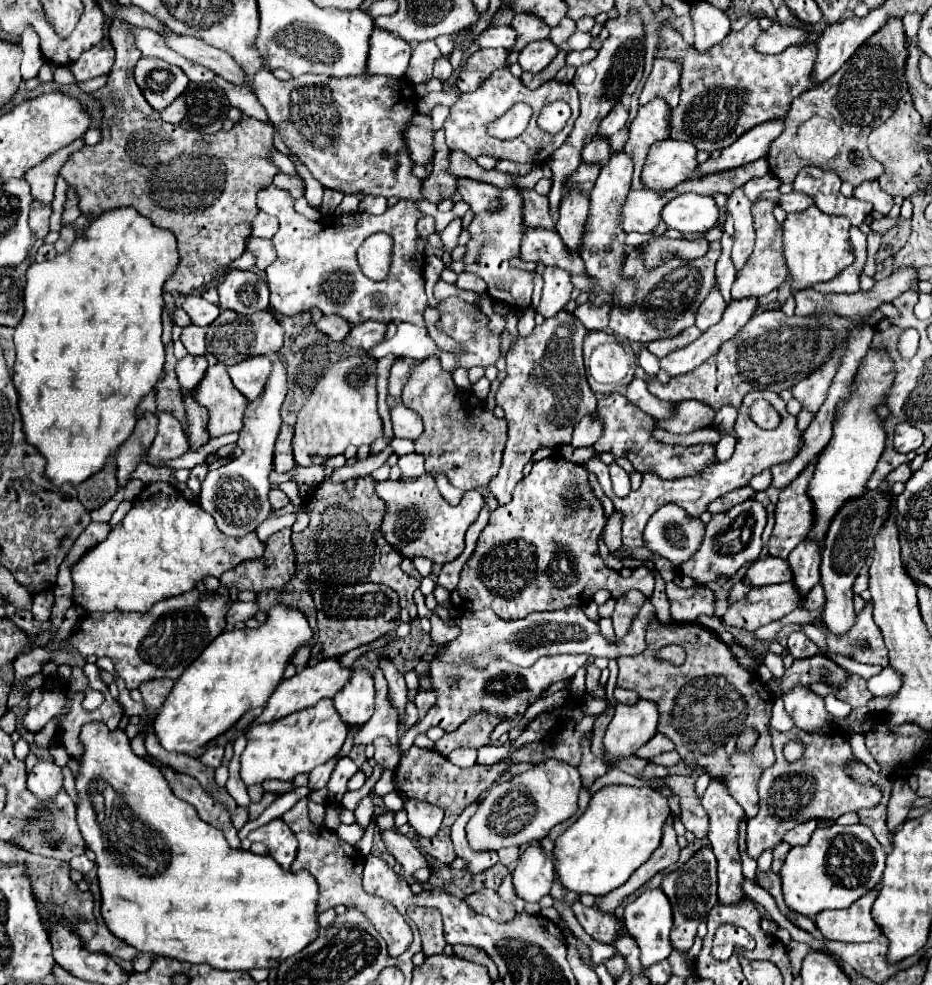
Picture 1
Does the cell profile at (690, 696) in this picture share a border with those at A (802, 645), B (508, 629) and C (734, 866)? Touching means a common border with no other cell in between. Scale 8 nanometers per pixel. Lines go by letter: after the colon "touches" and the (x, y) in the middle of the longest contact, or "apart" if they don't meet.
A: apart
B: touches (645, 641)
C: touches (729, 792)

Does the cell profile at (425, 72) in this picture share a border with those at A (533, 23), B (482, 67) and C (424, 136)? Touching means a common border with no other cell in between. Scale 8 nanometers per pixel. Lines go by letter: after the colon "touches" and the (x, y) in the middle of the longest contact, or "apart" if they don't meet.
A: apart
B: apart
C: apart

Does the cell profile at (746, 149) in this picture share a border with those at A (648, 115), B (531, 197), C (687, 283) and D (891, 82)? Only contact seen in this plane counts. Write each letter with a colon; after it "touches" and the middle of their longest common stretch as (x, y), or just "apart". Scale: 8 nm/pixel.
A: apart
B: apart
C: apart
D: touches (776, 137)

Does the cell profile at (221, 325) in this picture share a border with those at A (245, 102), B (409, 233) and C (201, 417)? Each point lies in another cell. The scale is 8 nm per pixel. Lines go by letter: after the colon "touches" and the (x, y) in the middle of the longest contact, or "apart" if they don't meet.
A: apart
B: touches (273, 314)
C: apart

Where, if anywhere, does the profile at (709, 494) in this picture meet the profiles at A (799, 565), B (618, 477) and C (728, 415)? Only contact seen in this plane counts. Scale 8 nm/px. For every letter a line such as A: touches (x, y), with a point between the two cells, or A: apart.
A: apart
B: touches (612, 485)
C: touches (734, 421)

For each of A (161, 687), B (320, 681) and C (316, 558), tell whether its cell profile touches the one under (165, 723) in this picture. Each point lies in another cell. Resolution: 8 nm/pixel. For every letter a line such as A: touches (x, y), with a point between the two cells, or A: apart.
A: touches (167, 694)
B: touches (273, 692)
C: touches (290, 608)

